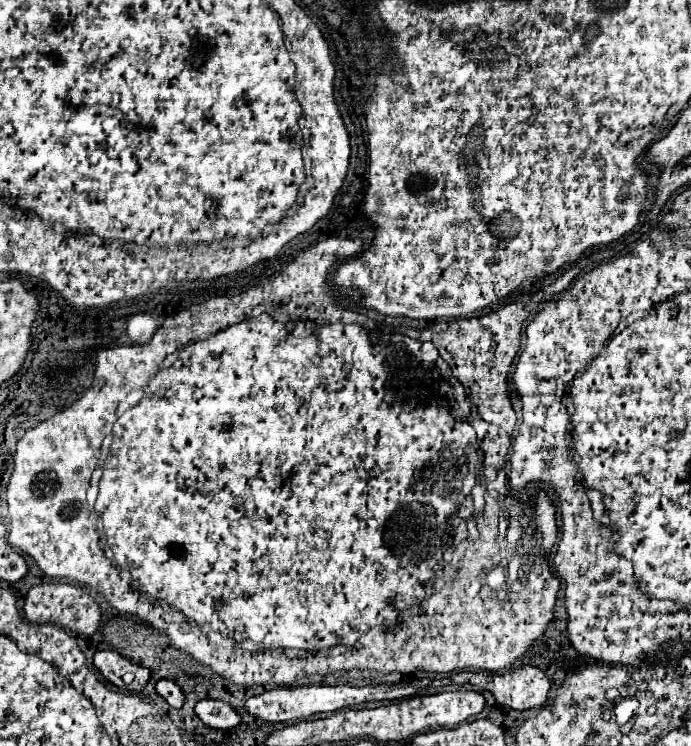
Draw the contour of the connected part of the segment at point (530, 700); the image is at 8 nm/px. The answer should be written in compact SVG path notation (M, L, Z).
M524 665L508 673L494 675L494 687L490 691L500 705L526 711L546 703L550 681L546 673L540 671L538 667Z

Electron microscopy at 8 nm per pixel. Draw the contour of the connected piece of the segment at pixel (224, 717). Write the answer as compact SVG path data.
M202 699L196 703L196 715L212 729L234 729L242 723L240 713L224 701Z

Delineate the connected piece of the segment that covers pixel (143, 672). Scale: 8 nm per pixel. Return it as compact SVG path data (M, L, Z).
M116 651L96 653L94 665L106 681L110 681L116 687L126 687L128 691L140 691L150 679L150 671L146 667L128 661Z

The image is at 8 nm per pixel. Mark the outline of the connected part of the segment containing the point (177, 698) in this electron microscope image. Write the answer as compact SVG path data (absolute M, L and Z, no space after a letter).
M168 679L158 681L158 683L156 683L156 691L158 691L158 695L162 695L162 697L166 699L166 703L168 703L170 707L174 707L174 709L180 709L180 707L184 705L184 701L186 701L182 689L180 689L174 681L168 681Z

